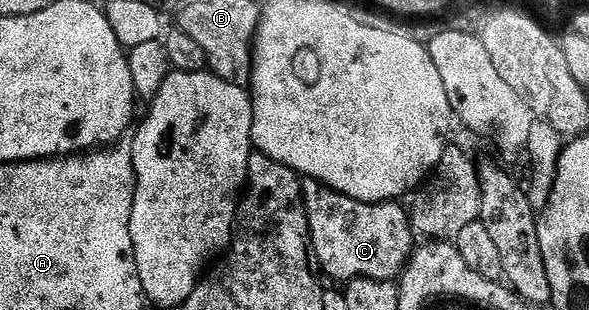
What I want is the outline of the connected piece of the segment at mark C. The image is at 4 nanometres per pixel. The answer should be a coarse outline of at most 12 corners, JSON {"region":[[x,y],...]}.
{"region":[[302,184],[323,276],[394,281],[416,250],[398,201]]}

